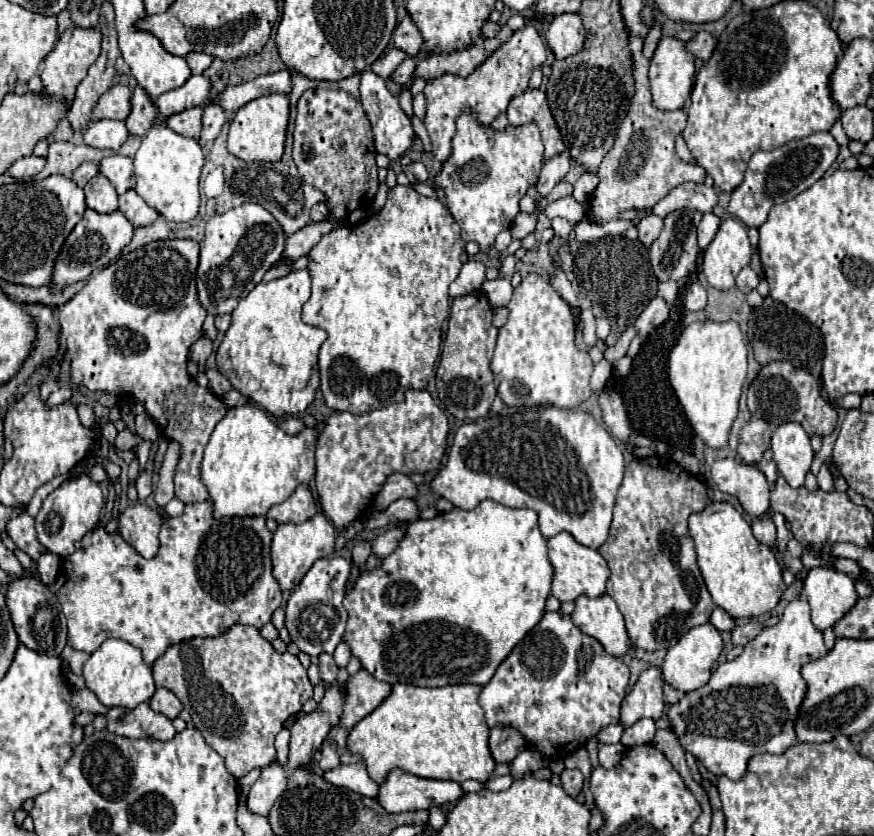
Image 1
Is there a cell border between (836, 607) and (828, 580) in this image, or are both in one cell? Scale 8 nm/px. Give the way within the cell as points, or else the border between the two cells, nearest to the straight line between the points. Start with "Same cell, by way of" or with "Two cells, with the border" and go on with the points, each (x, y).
Same cell, by way of (827, 592)

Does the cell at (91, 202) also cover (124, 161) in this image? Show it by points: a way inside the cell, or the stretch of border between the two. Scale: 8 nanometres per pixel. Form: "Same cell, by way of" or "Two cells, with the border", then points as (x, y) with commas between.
Two cells, with the border (99, 173), (102, 173), (106, 178), (108, 178), (108, 180), (112, 183), (112, 186), (114, 186), (116, 192), (119, 195)

